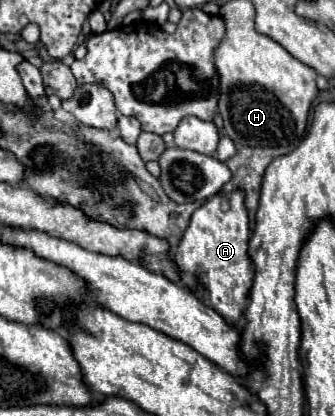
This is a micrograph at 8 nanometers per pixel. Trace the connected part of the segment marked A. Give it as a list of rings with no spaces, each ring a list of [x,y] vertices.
[[[233,189],[231,193],[217,193],[209,197],[193,215],[189,221],[187,231],[183,233],[183,239],[175,251],[175,263],[181,267],[181,279],[187,287],[195,287],[195,281],[201,283],[207,293],[211,307],[223,315],[229,323],[237,323],[237,317],[241,311],[247,307],[247,295],[253,285],[253,261],[249,257],[249,217],[247,217],[247,207],[245,207],[245,191],[243,189]]]

